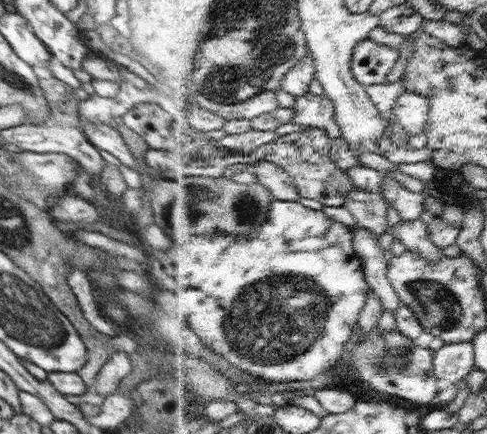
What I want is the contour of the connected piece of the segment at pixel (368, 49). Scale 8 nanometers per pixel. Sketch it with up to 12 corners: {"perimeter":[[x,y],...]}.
{"perimeter":[[365,39],[354,76],[366,87],[386,84],[398,47]]}

